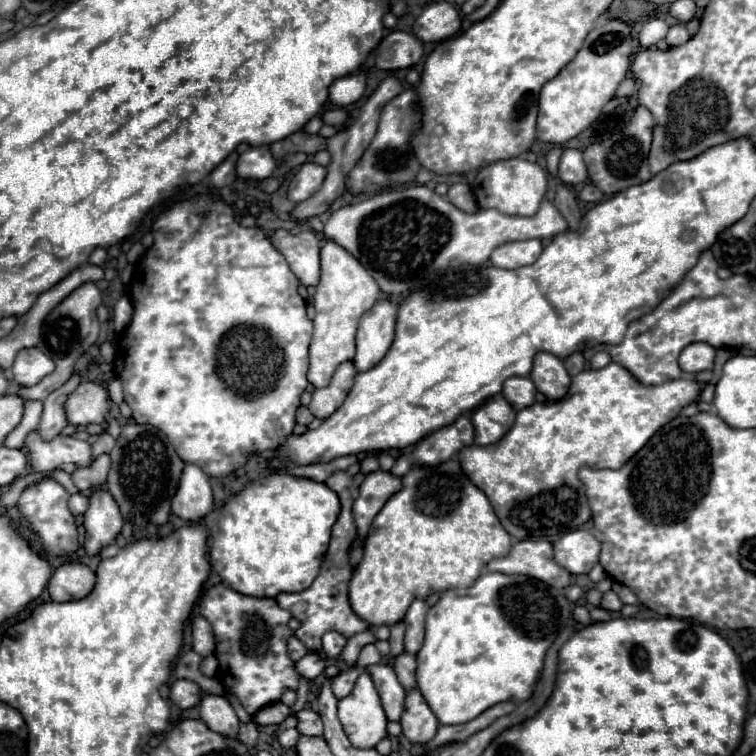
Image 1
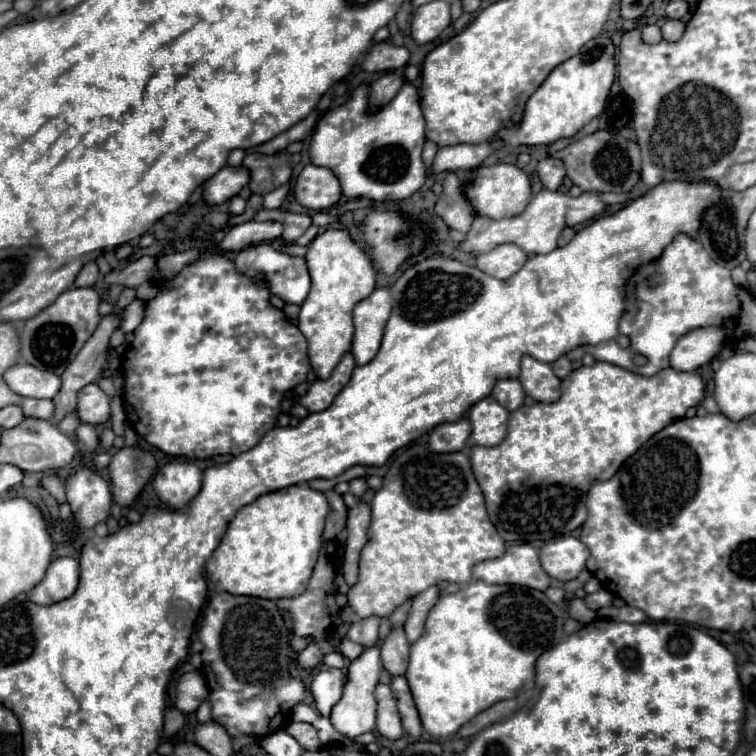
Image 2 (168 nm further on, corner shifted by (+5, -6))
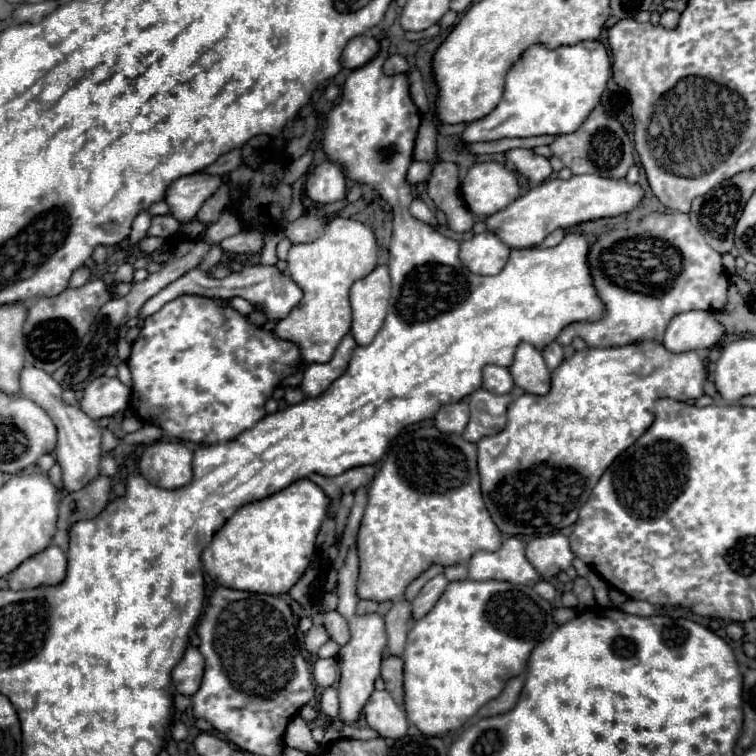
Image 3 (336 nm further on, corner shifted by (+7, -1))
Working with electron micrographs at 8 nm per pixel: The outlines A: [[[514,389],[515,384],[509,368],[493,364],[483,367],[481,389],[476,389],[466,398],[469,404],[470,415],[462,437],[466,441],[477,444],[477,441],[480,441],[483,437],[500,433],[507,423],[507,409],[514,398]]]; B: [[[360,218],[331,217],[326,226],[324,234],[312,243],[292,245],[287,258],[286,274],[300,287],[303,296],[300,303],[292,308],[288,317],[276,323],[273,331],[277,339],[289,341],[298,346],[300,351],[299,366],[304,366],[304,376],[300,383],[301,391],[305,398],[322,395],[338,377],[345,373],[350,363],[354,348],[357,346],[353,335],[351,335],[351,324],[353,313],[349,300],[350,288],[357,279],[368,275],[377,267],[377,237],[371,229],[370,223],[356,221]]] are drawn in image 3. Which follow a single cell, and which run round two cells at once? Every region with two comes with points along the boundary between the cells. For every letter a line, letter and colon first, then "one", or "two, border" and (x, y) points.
A: two, border (481, 388), (486, 388), (495, 393), (512, 393)
B: two, border (350, 332), (339, 341), (332, 356), (325, 362), (313, 362), (304, 366)

